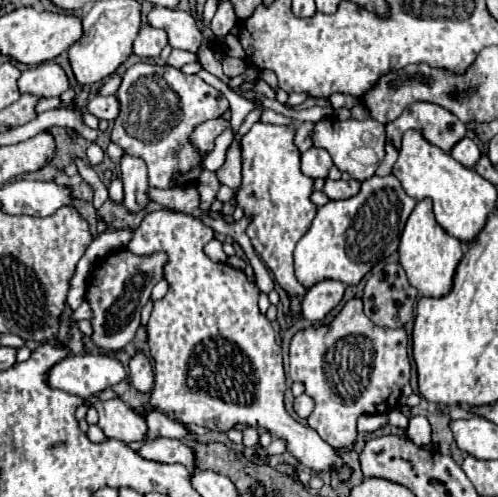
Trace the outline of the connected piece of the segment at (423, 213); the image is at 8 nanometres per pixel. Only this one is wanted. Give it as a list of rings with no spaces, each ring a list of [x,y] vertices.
[[[431,199],[419,201],[405,223],[399,243],[399,263],[405,269],[409,283],[423,297],[443,297],[453,287],[455,267],[459,265],[461,257],[463,257],[463,245],[455,237],[447,235],[441,229],[441,225],[435,221]]]

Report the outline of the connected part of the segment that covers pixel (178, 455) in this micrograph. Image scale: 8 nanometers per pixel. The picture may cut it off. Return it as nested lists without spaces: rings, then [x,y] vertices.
[[[155,439],[151,443],[143,443],[143,447],[137,449],[137,455],[149,461],[159,463],[181,463],[187,469],[195,467],[195,453],[191,447],[183,445],[177,439]]]

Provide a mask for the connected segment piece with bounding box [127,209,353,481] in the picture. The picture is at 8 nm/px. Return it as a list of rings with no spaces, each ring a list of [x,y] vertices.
[[[163,209],[147,213],[127,245],[137,255],[151,255],[155,251],[167,251],[169,255],[169,263],[165,265],[169,291],[153,303],[147,325],[157,383],[149,407],[137,407],[135,413],[149,409],[163,411],[173,421],[221,433],[227,433],[237,423],[265,429],[273,437],[285,439],[287,451],[305,467],[317,473],[337,473],[341,481],[349,481],[353,469],[345,465],[337,451],[285,411],[283,355],[275,343],[271,323],[257,307],[259,289],[243,271],[227,263],[213,263],[203,253],[203,245],[213,235],[213,229],[203,221]]]

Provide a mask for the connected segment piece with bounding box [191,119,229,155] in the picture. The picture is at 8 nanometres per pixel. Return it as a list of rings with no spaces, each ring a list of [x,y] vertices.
[[[213,119],[213,121],[205,121],[201,125],[197,125],[191,133],[191,141],[193,145],[199,149],[199,153],[209,153],[213,149],[213,141],[215,137],[229,127],[229,121],[225,119]]]

